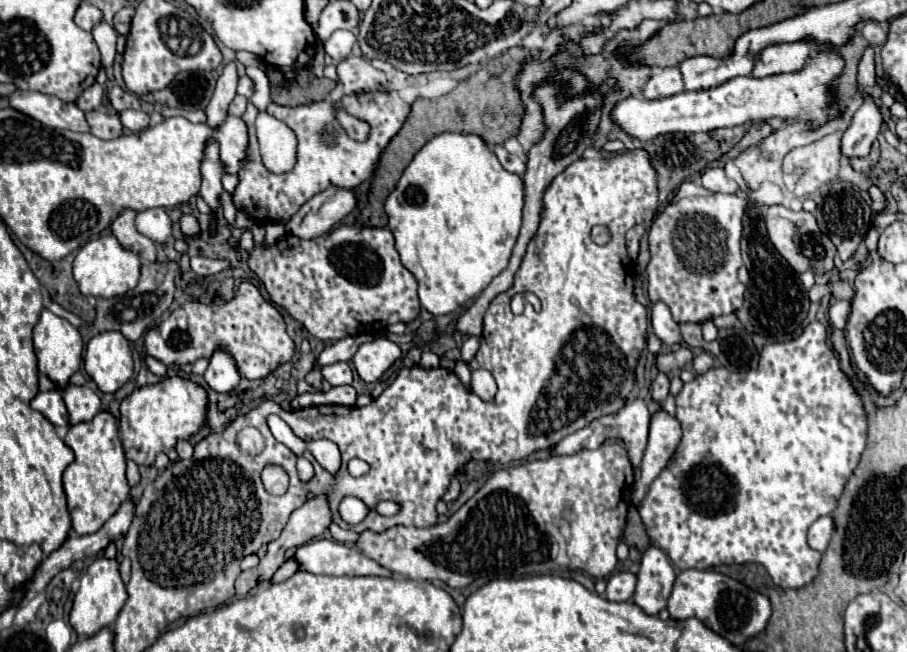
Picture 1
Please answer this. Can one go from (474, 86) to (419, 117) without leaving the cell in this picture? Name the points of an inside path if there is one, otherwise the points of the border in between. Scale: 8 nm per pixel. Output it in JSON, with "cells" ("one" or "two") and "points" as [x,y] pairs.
{"cells":"one","points":[[445,103]]}

